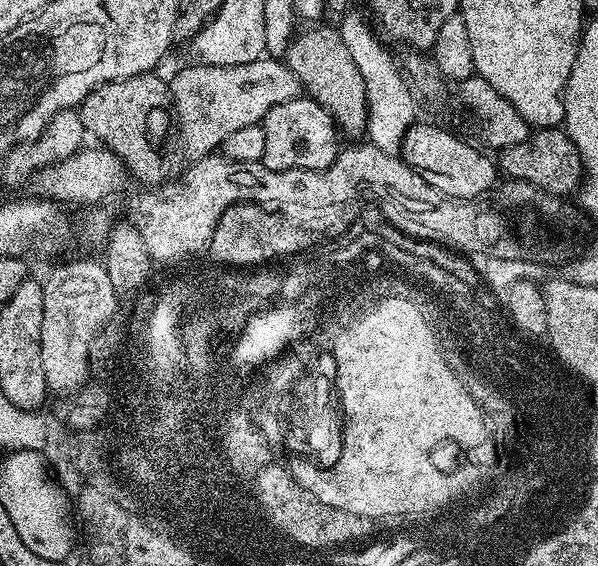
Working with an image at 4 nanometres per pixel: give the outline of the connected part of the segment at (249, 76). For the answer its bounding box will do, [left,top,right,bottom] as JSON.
[170,56,302,160]

